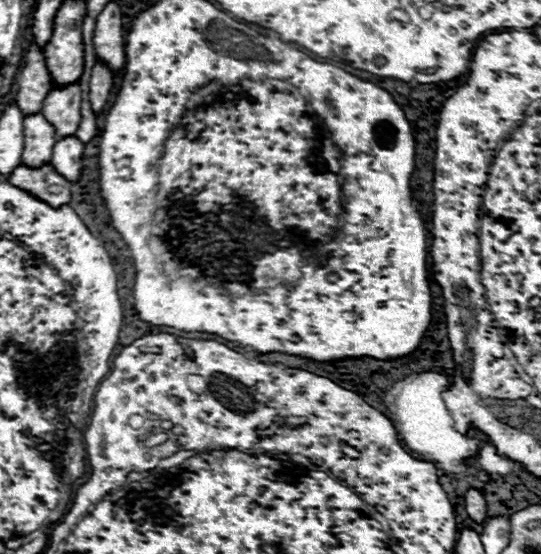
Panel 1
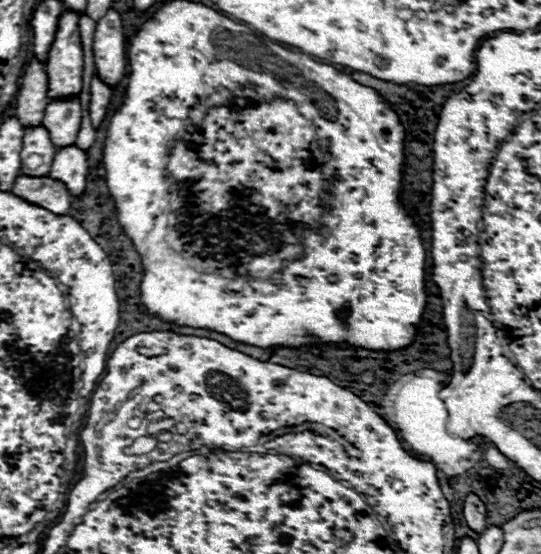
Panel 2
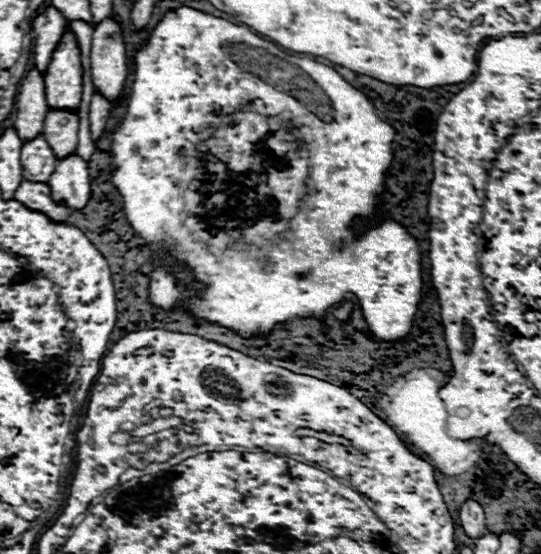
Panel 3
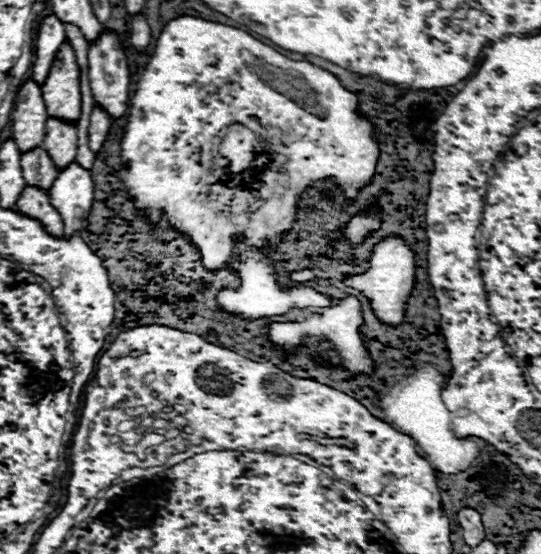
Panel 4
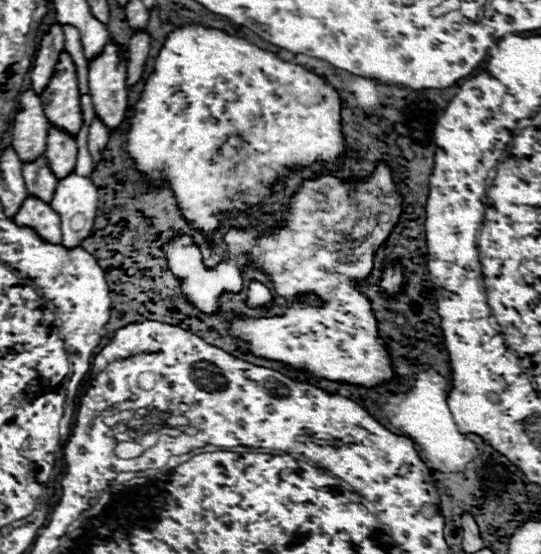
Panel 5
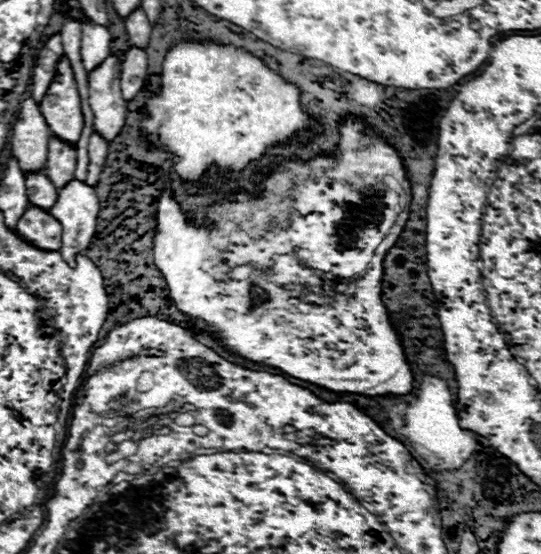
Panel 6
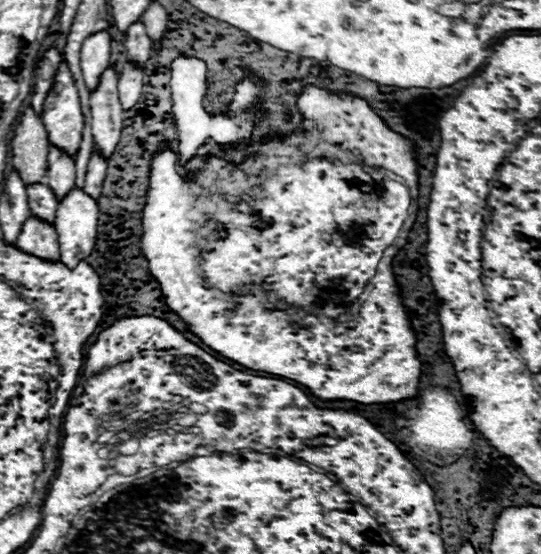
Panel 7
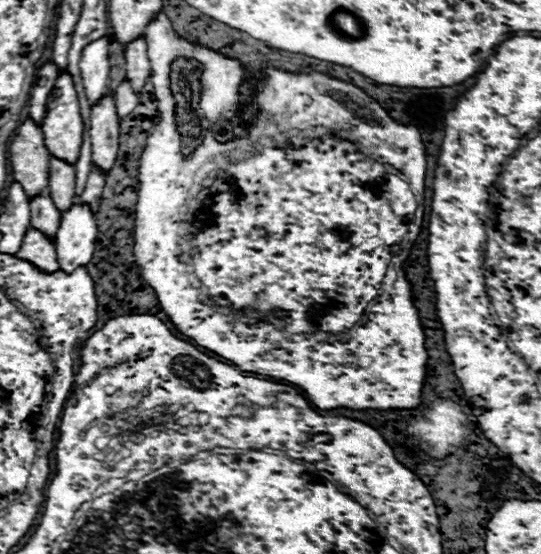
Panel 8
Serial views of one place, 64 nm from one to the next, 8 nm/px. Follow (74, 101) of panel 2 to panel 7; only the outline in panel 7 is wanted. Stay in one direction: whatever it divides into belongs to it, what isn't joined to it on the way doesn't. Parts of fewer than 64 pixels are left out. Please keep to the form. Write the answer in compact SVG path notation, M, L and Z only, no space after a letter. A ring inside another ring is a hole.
M50 146L46 176L48 176L48 186L52 186L52 190L56 190L56 198L60 200L74 186L74 178L76 178L74 156L70 156L68 152L64 152L56 146Z

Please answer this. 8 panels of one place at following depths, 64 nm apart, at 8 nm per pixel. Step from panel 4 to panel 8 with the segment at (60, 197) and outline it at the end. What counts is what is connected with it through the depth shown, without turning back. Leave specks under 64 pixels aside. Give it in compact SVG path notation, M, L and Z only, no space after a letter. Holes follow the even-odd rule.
M74 202L60 216L60 226L56 230L56 252L62 270L76 270L76 266L86 266L94 254L96 246L96 218L88 204Z

